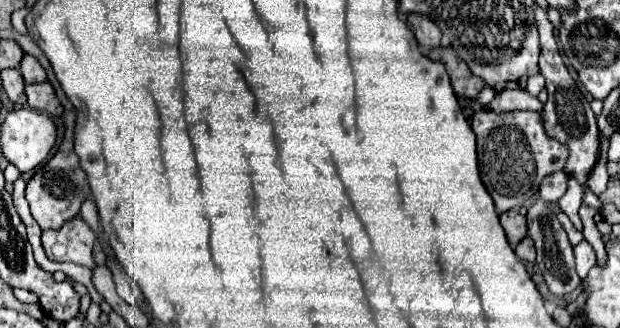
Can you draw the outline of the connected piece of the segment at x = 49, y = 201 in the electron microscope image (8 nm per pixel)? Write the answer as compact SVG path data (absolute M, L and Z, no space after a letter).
M66 103L66 111L64 111L62 119L64 119L66 131L64 131L64 141L58 147L58 153L44 167L40 167L34 173L34 177L28 181L28 187L26 187L26 199L28 199L32 215L42 231L60 229L66 221L76 217L80 213L80 205L84 203L84 199L90 193L86 173L84 173L84 169L80 169L80 159L76 157L76 151L74 151L72 135L74 135L74 125L76 125L76 111L68 103Z

